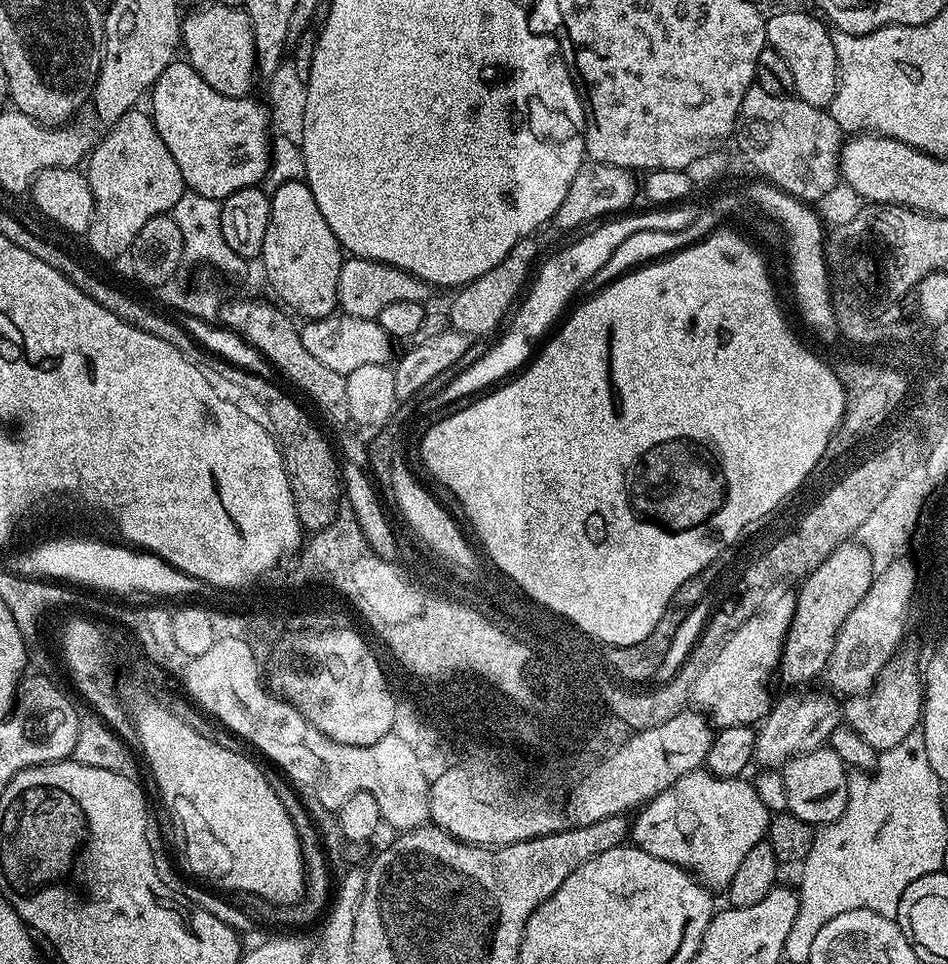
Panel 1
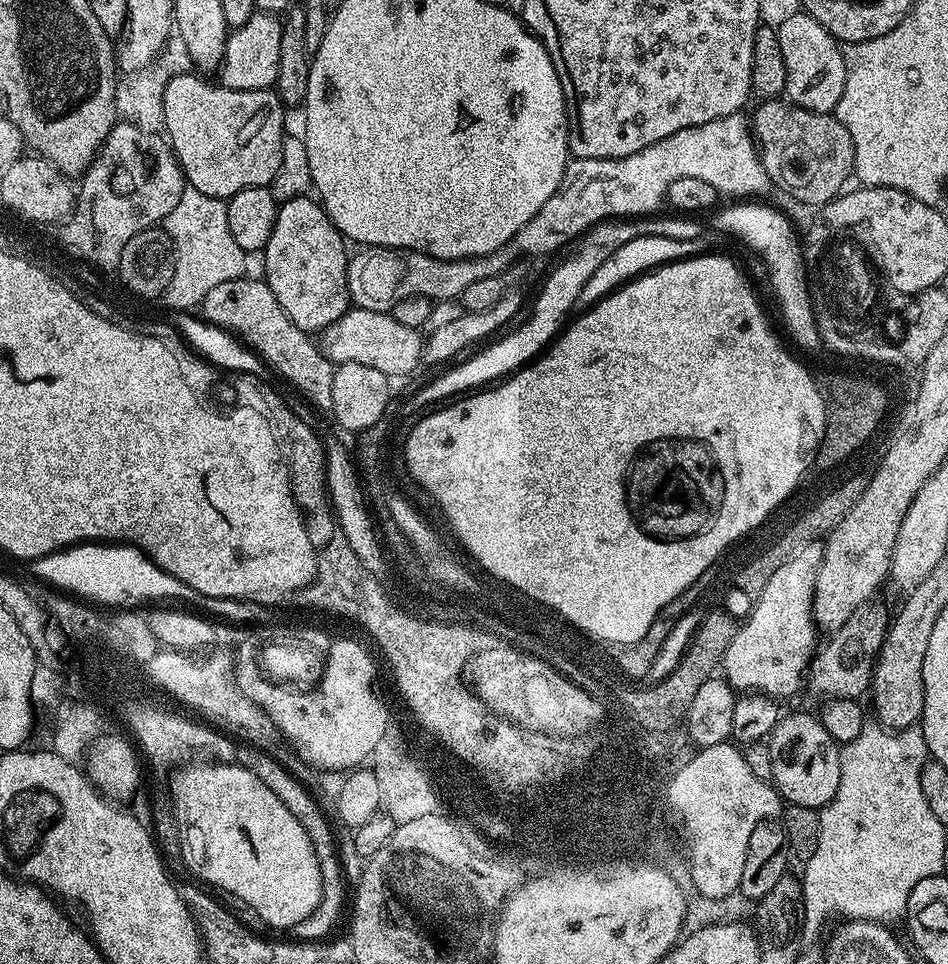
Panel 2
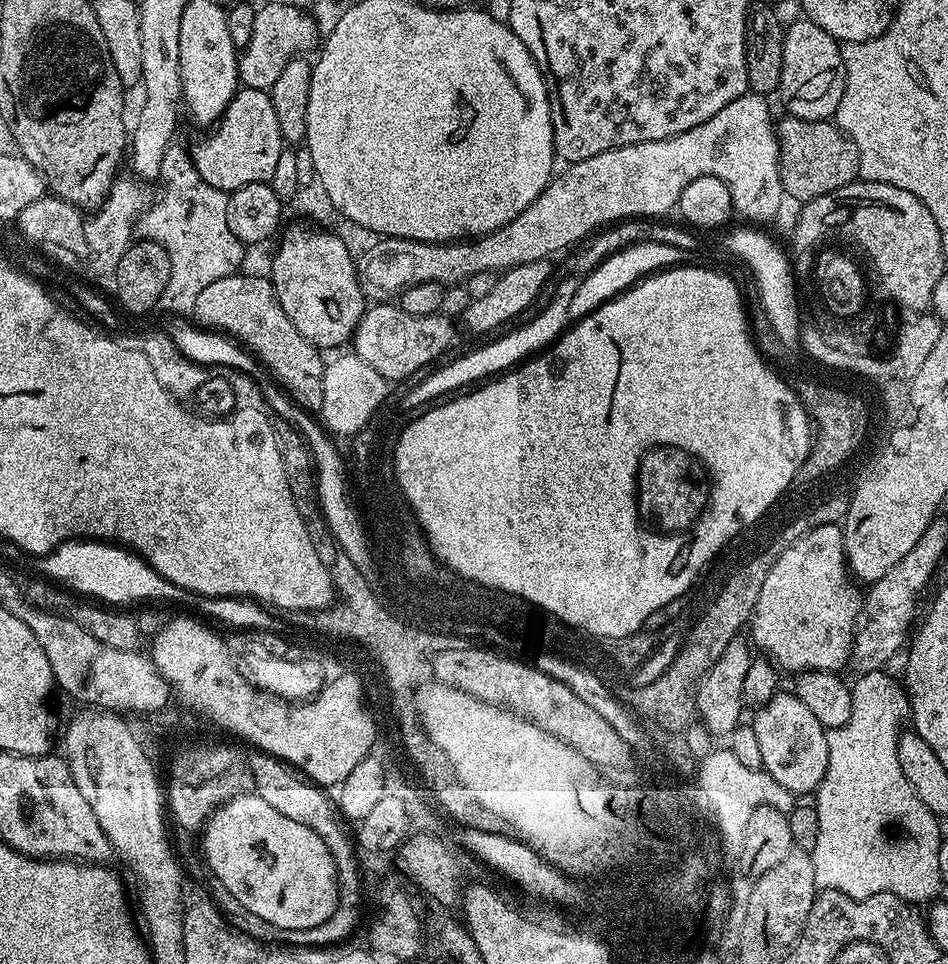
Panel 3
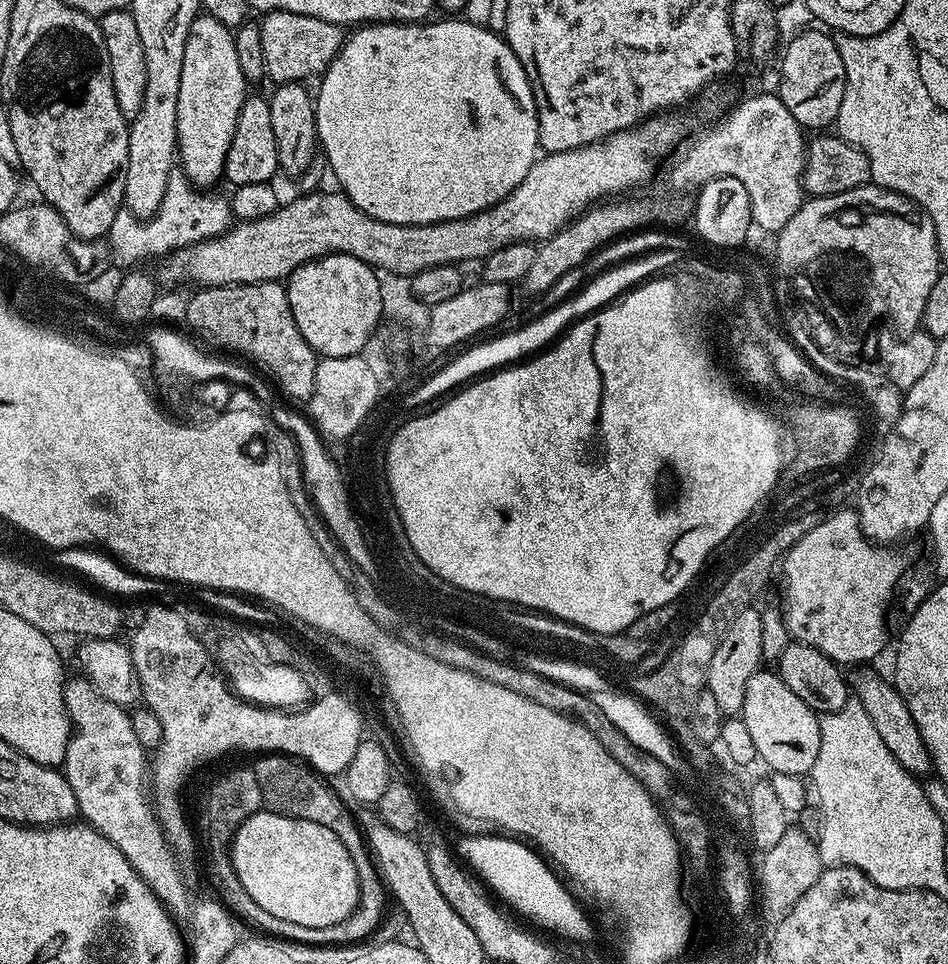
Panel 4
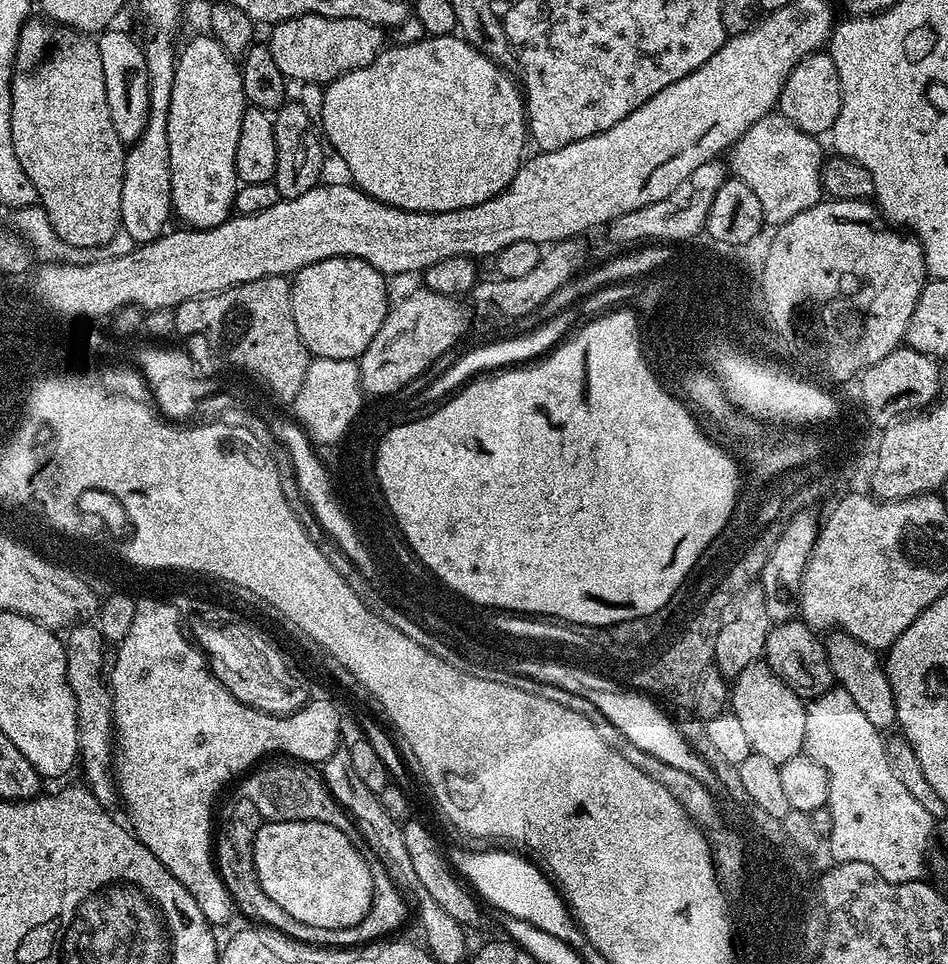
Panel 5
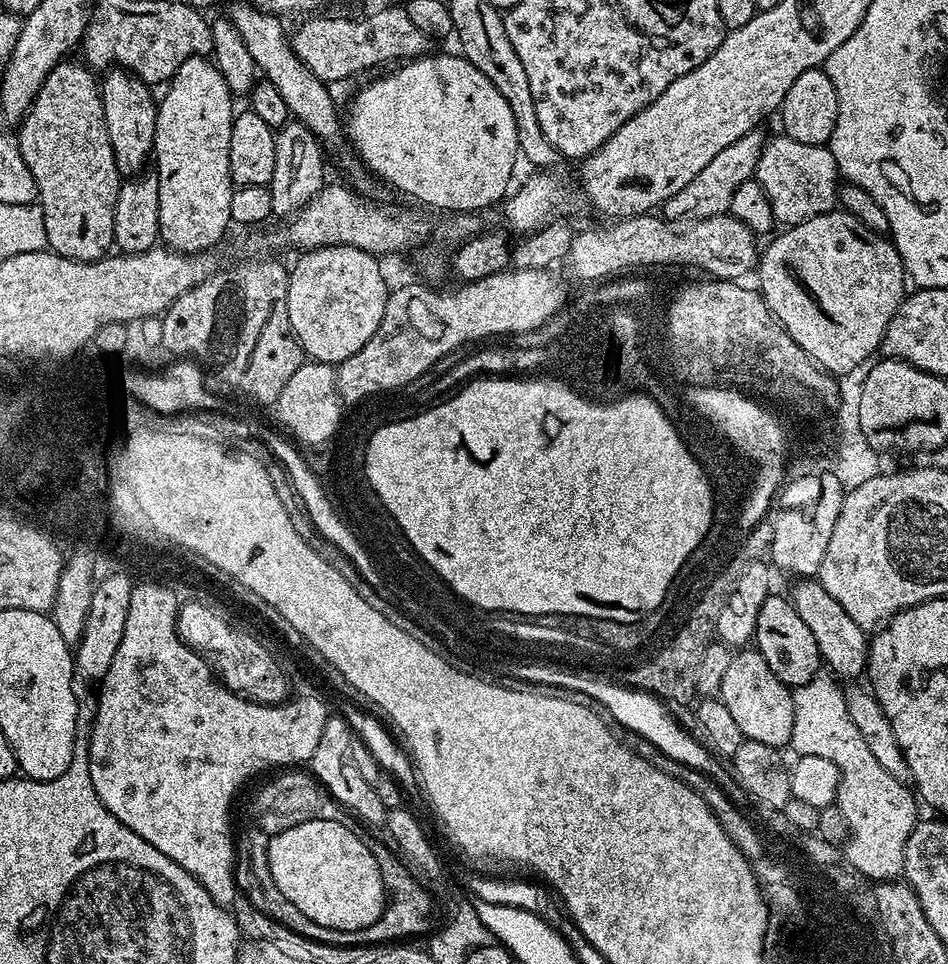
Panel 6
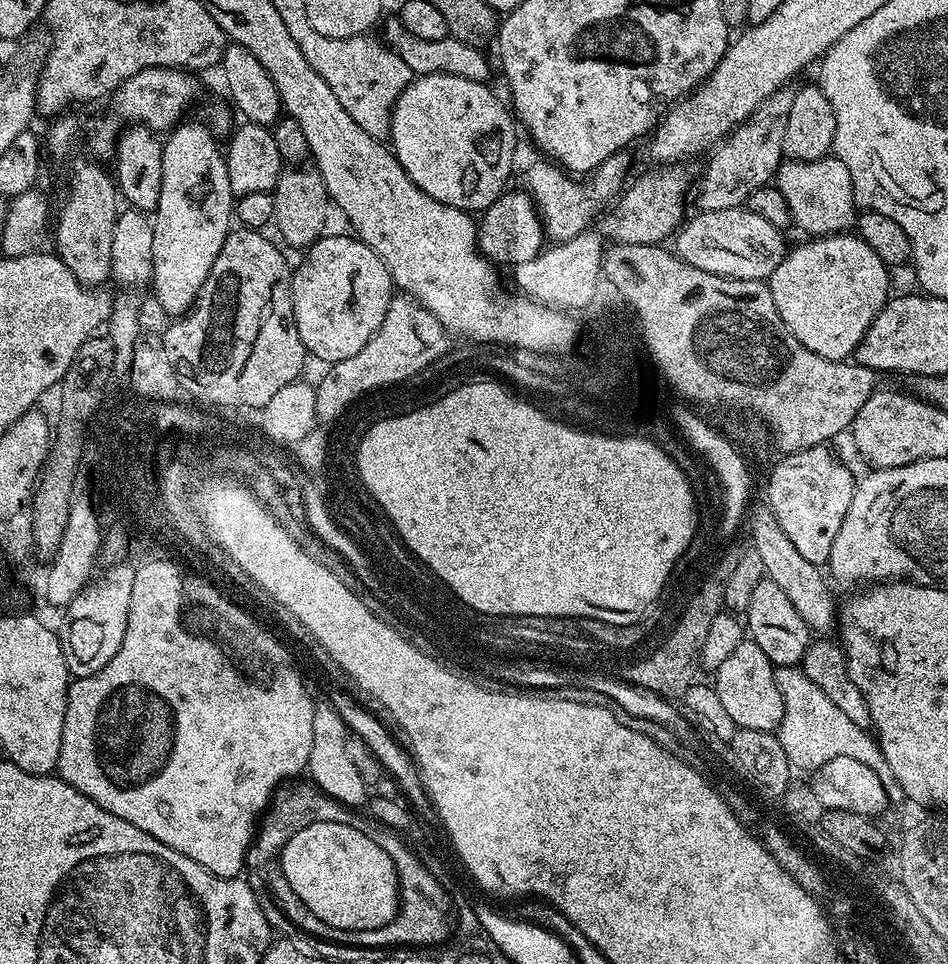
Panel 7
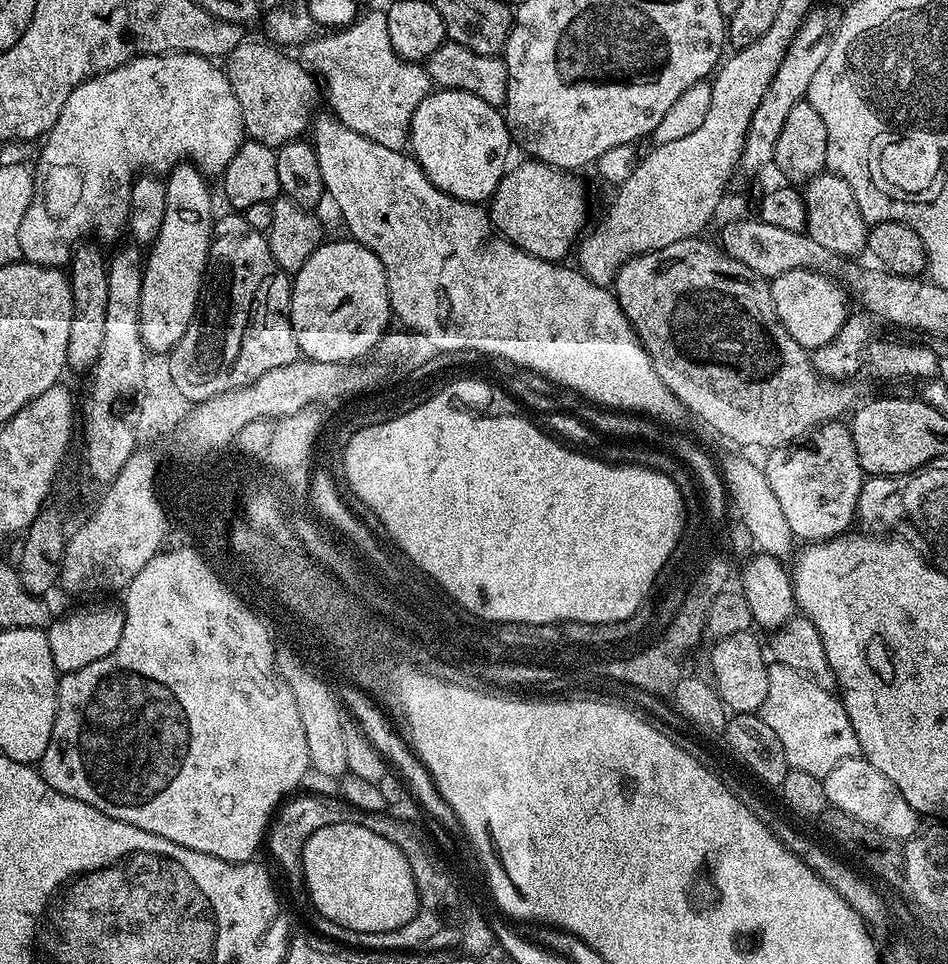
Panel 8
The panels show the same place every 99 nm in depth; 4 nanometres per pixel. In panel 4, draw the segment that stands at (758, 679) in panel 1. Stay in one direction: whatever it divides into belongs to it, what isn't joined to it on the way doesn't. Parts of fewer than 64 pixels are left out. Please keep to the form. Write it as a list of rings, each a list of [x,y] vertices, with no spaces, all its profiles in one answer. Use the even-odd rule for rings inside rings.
[[[848,506],[824,516],[819,522],[813,523],[807,531],[809,532],[802,538],[800,536],[795,541],[792,549],[785,552],[782,557],[782,569],[784,568],[784,604],[782,603],[782,611],[784,614],[784,625],[788,628],[789,637],[795,643],[808,644],[812,648],[817,648],[821,654],[833,660],[837,666],[845,666],[844,664],[856,664],[852,666],[860,666],[865,662],[872,662],[868,660],[874,659],[884,648],[884,611],[891,604],[894,604],[894,593],[897,591],[900,579],[906,574],[904,560],[898,553],[892,552],[896,550],[893,550],[891,547],[873,544],[871,540],[864,537],[864,531],[860,528],[859,515]]]

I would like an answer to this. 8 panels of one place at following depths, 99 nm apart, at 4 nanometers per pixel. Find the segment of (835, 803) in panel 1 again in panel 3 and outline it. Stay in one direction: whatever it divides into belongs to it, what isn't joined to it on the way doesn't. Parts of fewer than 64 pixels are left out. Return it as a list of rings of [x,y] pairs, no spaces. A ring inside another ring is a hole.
[[[777,691],[765,704],[755,709],[756,717],[750,720],[758,743],[762,745],[763,771],[774,778],[774,782],[786,786],[797,797],[815,793],[828,766],[828,732],[814,718],[814,714],[791,691]]]

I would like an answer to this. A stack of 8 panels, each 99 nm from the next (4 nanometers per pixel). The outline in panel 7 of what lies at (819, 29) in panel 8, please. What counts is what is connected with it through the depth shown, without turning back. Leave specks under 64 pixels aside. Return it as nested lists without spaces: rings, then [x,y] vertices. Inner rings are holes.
[[[779,88],[766,98],[742,124],[736,125],[719,144],[711,149],[712,157],[700,180],[700,212],[730,210],[747,205],[750,194],[775,177],[785,159],[784,139],[790,106],[794,103],[796,88]]]

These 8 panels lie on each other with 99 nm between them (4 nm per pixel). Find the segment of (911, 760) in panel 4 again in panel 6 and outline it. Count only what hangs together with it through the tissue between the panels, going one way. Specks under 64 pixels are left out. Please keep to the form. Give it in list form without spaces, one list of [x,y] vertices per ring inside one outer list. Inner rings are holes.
[[[800,578],[795,582],[797,584],[793,586],[792,592],[790,591],[792,605],[794,610],[798,610],[798,618],[802,618],[802,622],[806,622],[810,634],[814,634],[814,642],[818,642],[820,658],[826,665],[827,671],[841,681],[848,680],[844,682],[855,681],[852,680],[855,676],[863,677],[868,666],[868,645],[870,643],[865,629],[860,628],[858,622],[854,622],[854,618],[850,618],[850,614],[846,614],[846,610],[842,610],[842,606],[838,606],[838,602],[834,602],[834,598],[830,598],[826,586],[822,586],[819,579]]]

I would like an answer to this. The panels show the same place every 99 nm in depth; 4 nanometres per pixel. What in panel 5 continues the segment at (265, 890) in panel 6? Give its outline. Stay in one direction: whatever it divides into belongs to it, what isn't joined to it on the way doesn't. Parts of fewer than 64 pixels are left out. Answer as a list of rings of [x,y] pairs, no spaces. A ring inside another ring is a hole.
[[[243,796],[228,805],[218,816],[218,827],[214,832],[213,853],[216,868],[227,892],[232,898],[235,909],[240,911],[252,920],[258,920],[300,942],[305,942],[308,946],[316,946],[316,928],[308,928],[305,923],[298,922],[297,919],[290,918],[282,906],[271,901],[266,892],[262,890],[257,880],[257,871],[254,870],[253,844],[257,837],[258,830],[264,821],[258,810],[255,809],[254,802]]]

